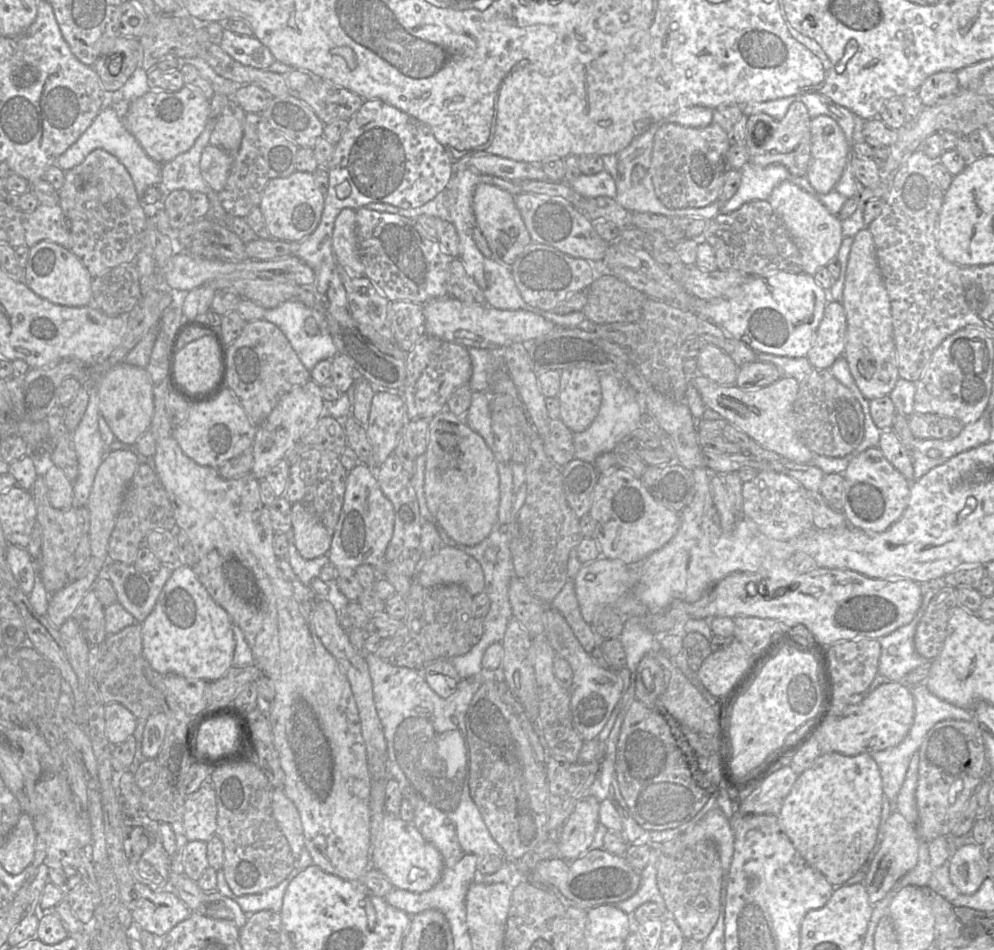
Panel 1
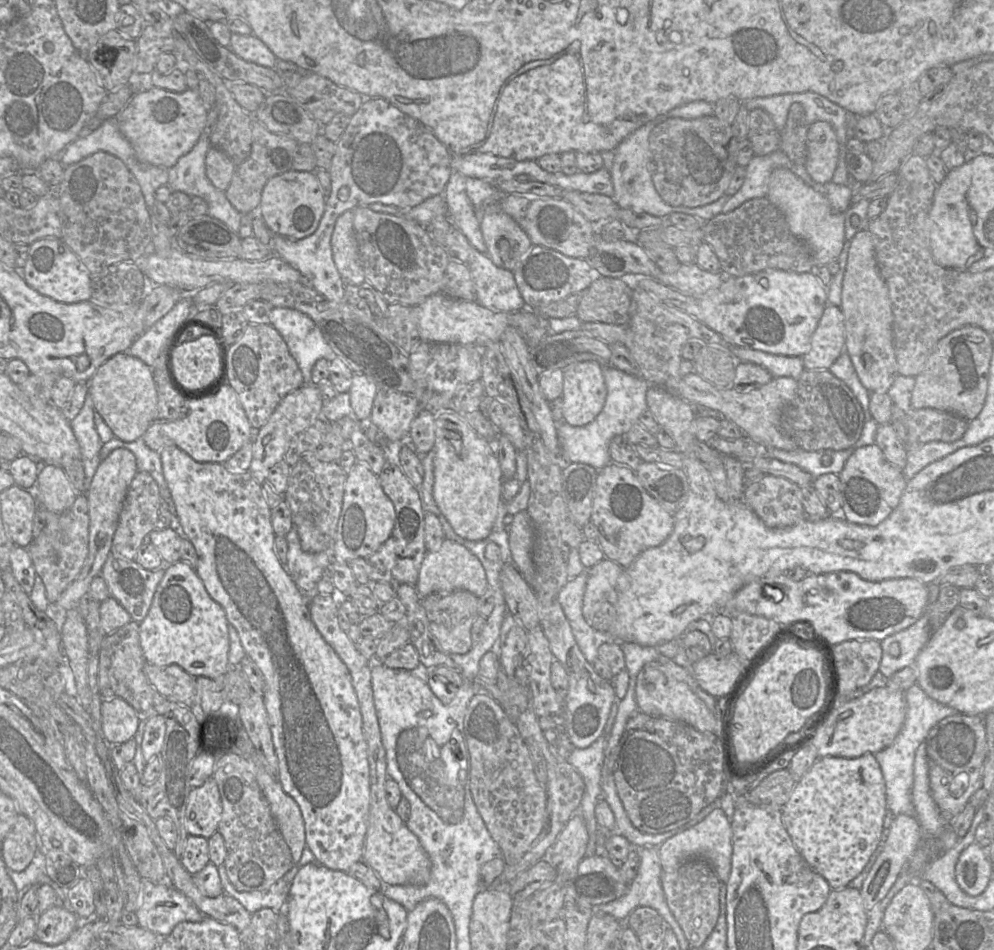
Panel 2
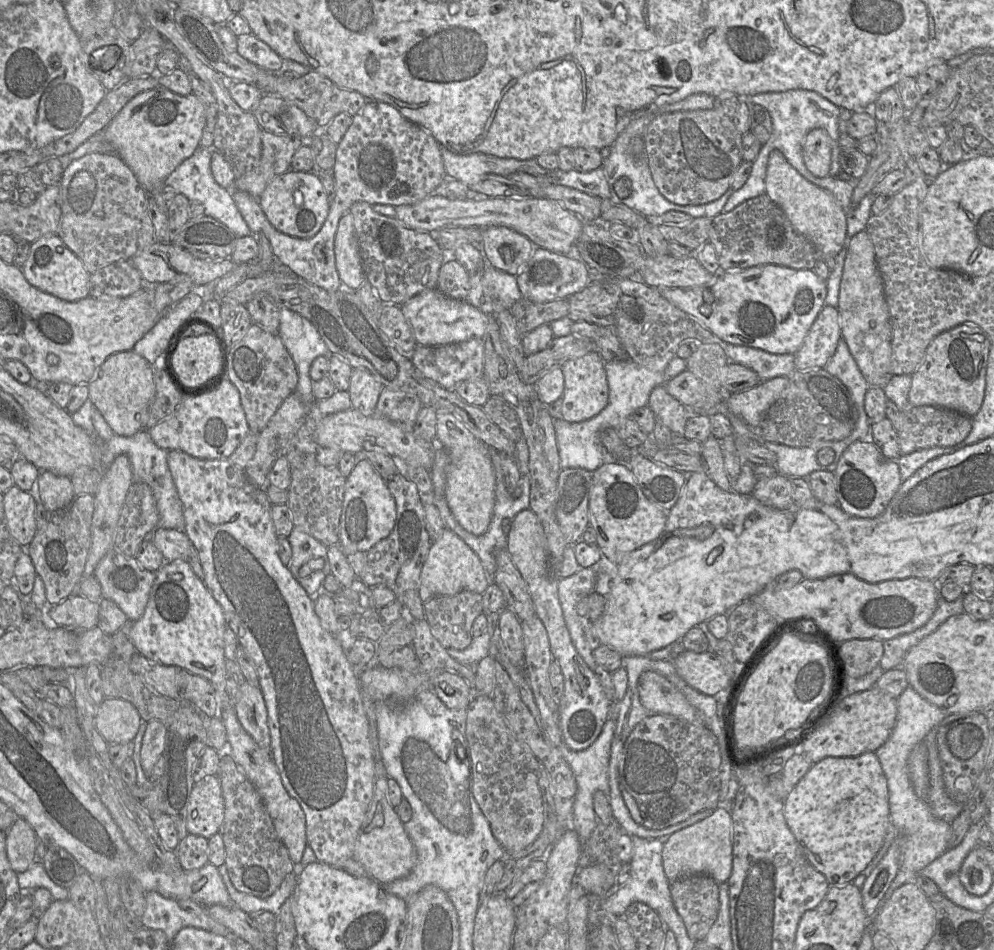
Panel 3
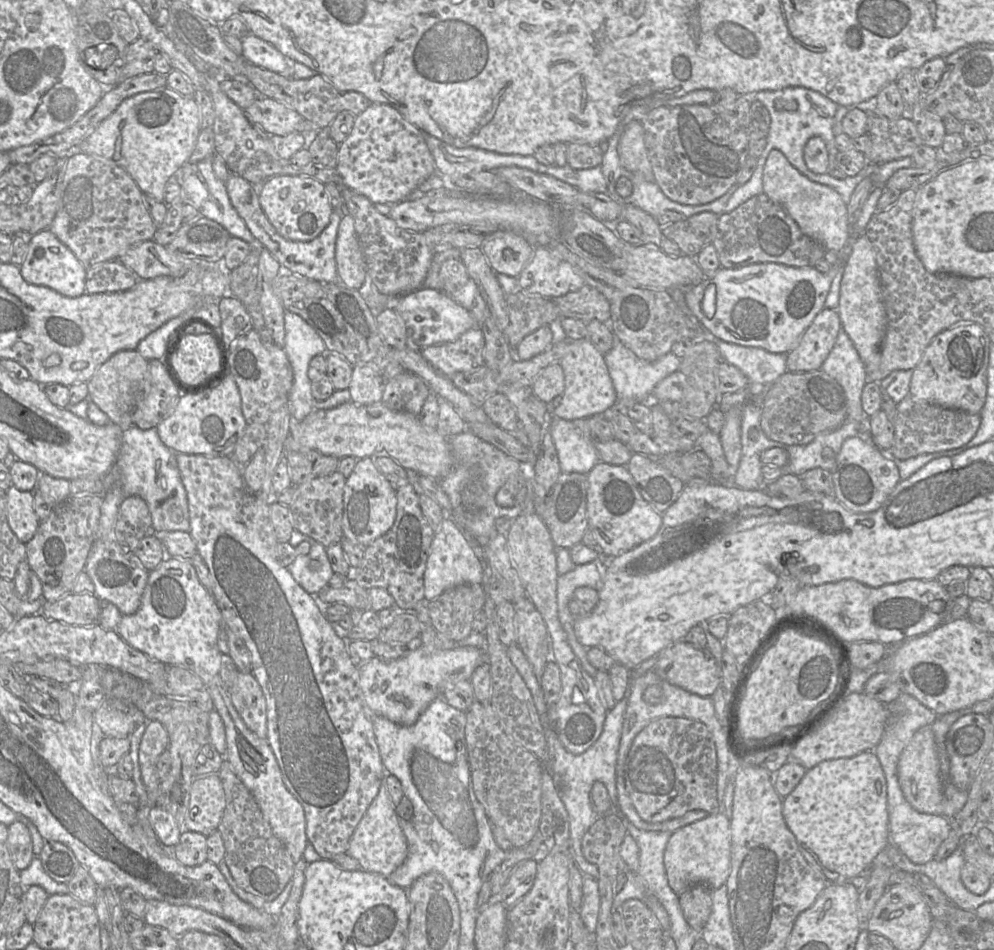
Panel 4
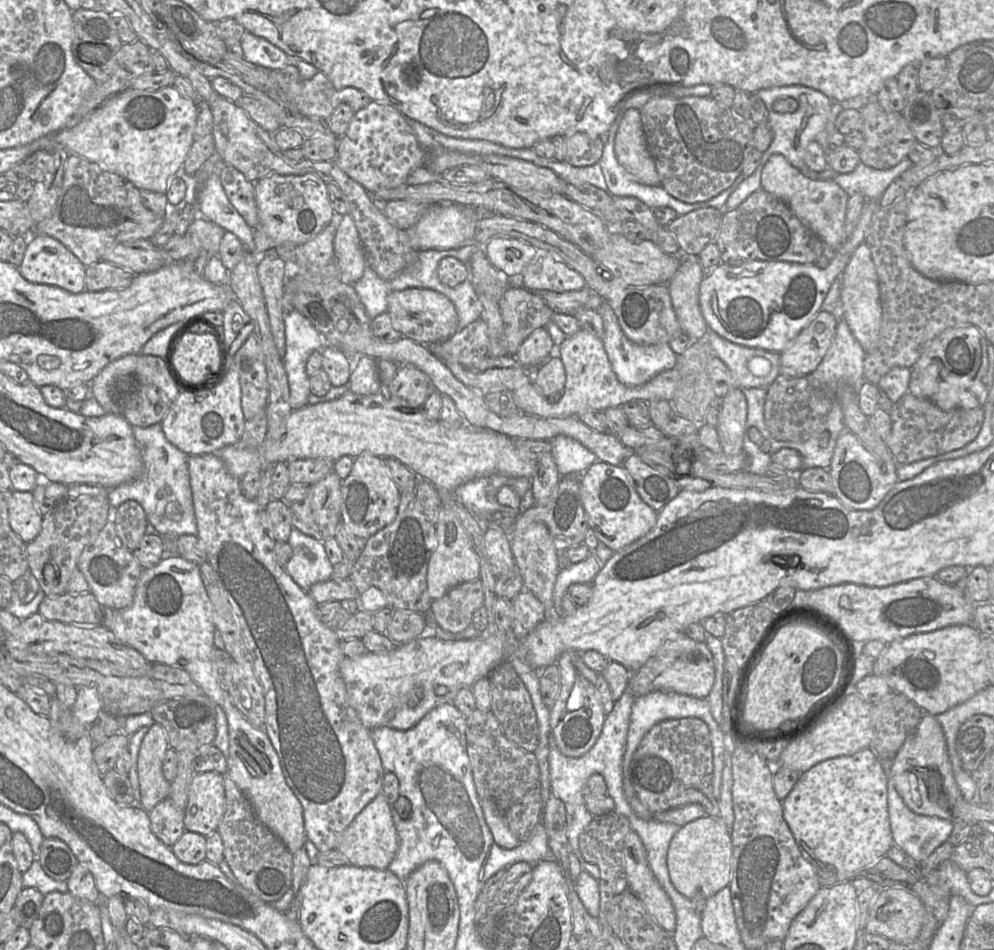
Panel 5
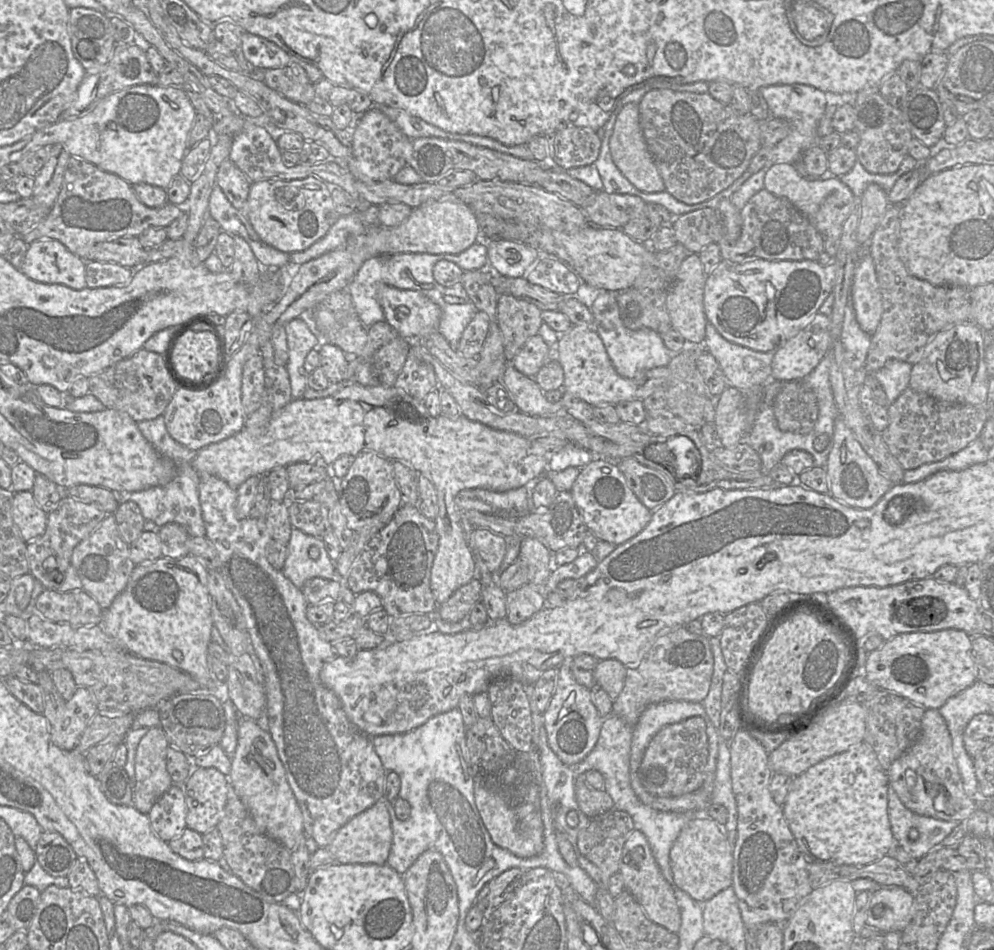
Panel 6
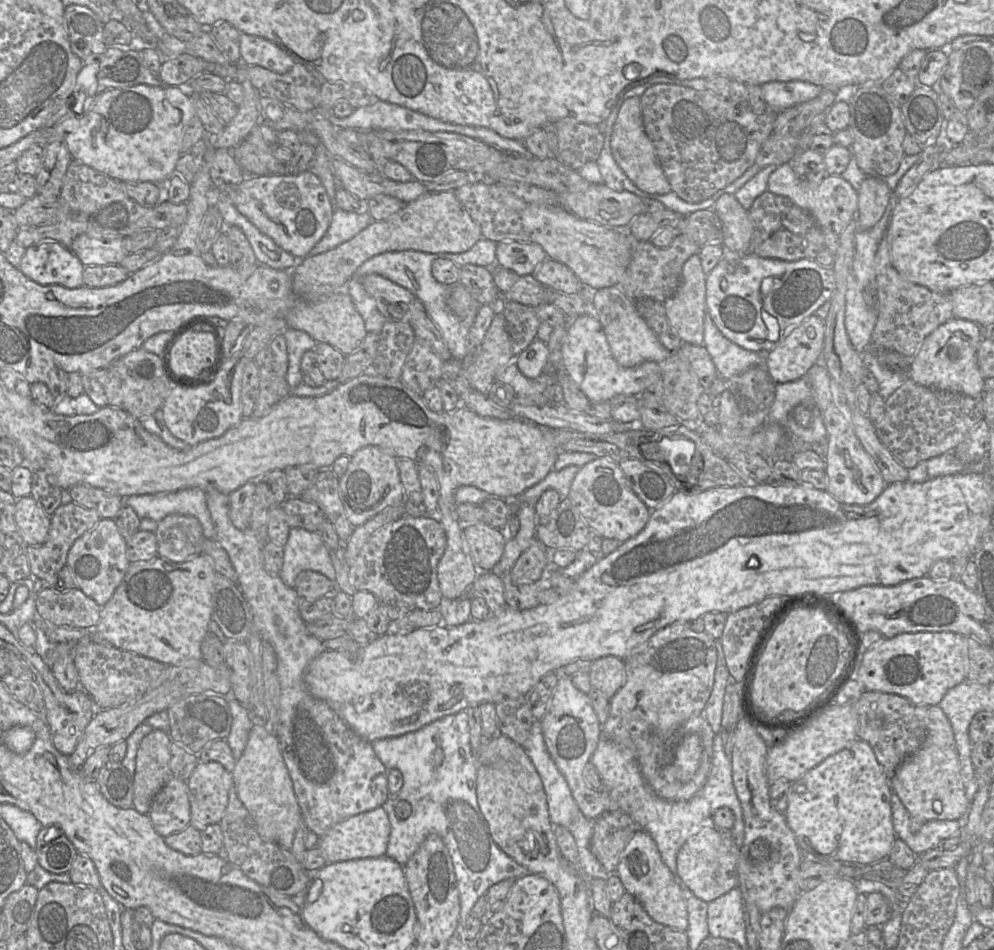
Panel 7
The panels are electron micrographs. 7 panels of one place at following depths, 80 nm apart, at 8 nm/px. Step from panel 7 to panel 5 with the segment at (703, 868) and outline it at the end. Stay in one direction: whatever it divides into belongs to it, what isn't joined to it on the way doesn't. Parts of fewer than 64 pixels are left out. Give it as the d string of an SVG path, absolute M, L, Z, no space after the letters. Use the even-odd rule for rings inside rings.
M706 815L682 826L670 842L667 867L671 883L688 899L709 898L729 886L732 876L732 839L723 820Z

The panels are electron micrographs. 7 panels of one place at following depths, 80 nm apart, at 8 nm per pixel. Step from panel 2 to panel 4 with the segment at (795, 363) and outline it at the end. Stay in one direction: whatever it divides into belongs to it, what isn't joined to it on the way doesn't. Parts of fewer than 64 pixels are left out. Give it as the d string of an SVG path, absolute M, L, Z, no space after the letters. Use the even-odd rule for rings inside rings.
M715 339L722 358L739 368L755 387L765 387L787 372L787 353L771 353L759 347Z

